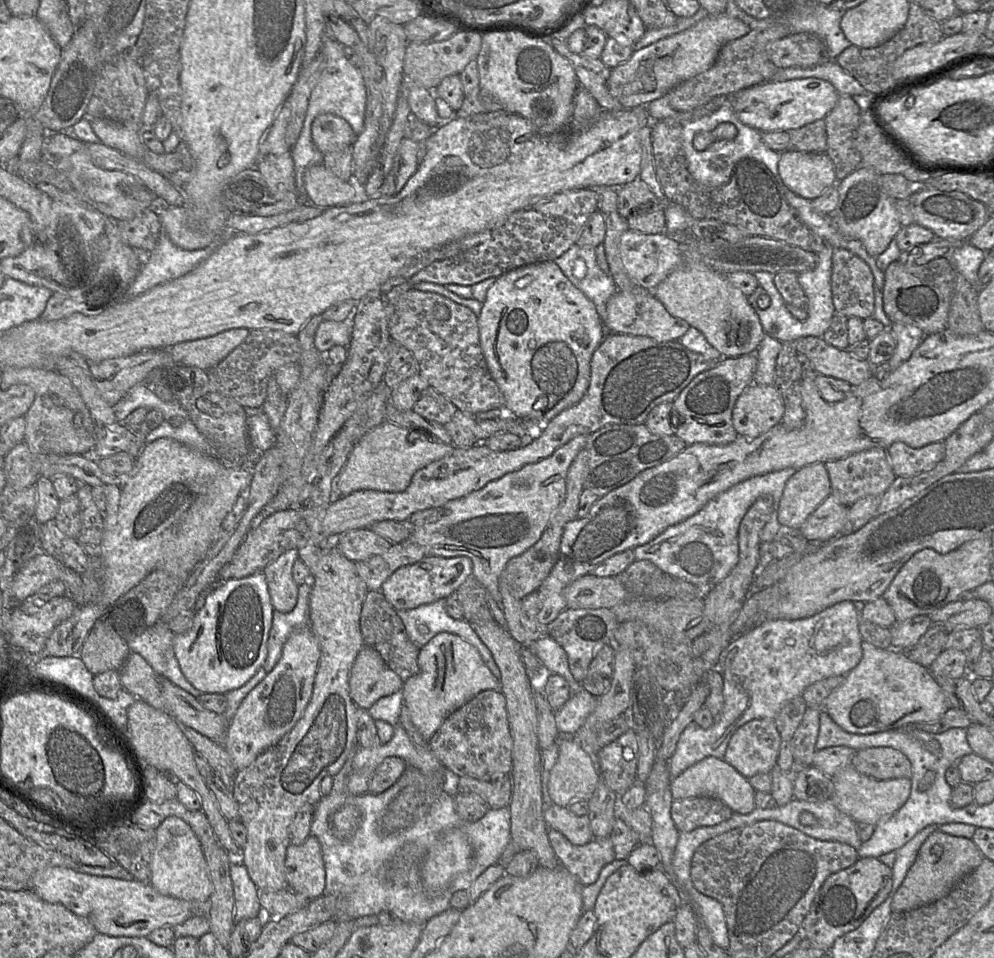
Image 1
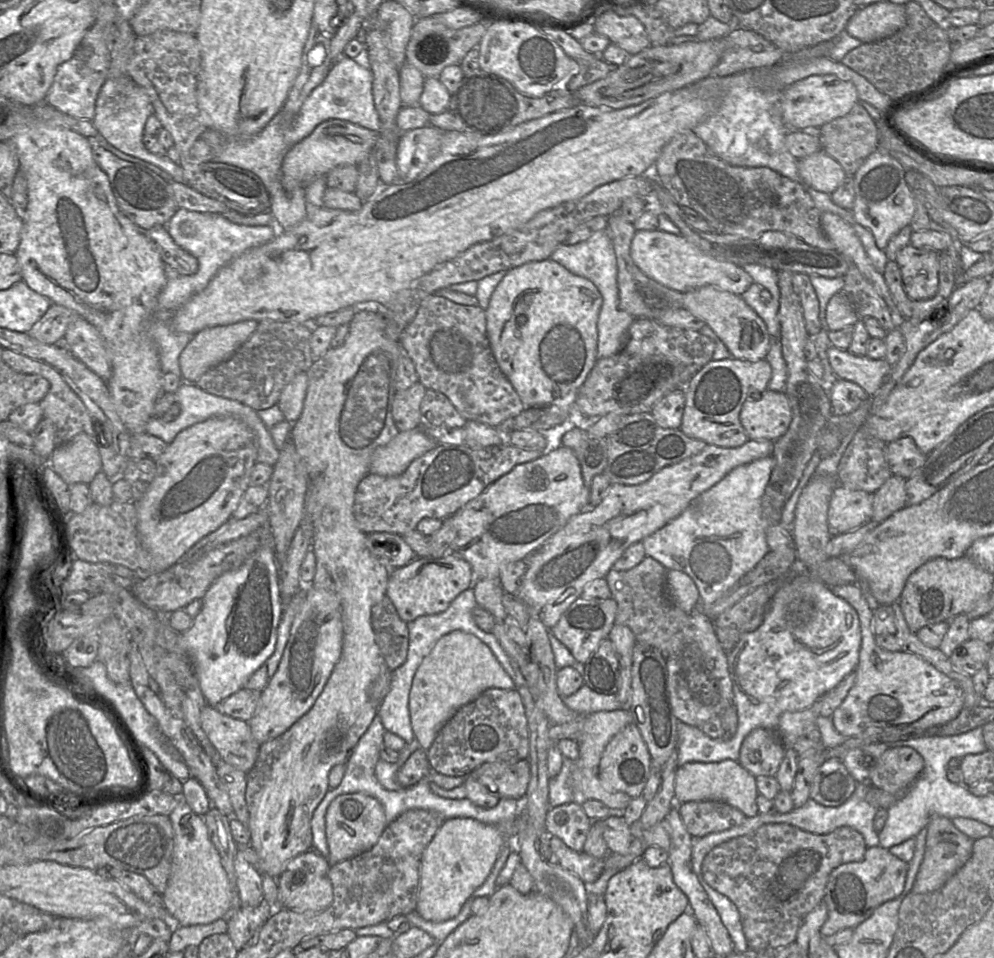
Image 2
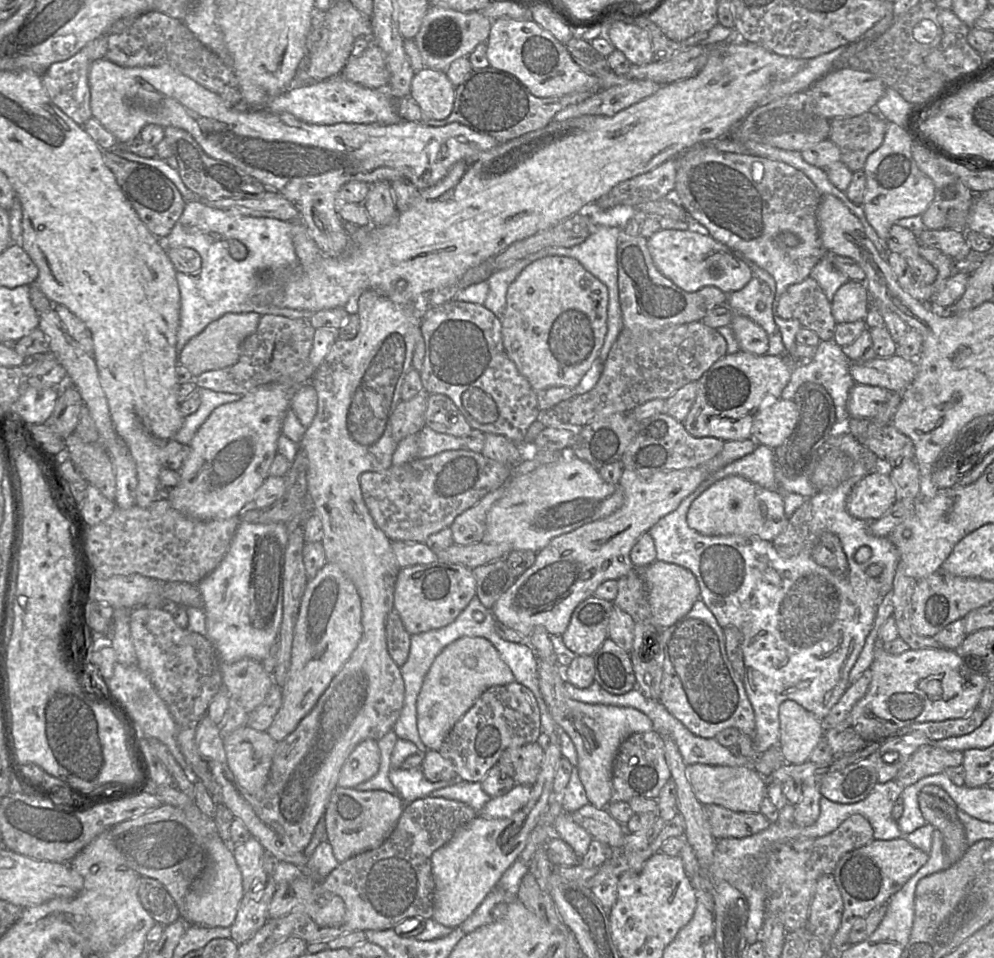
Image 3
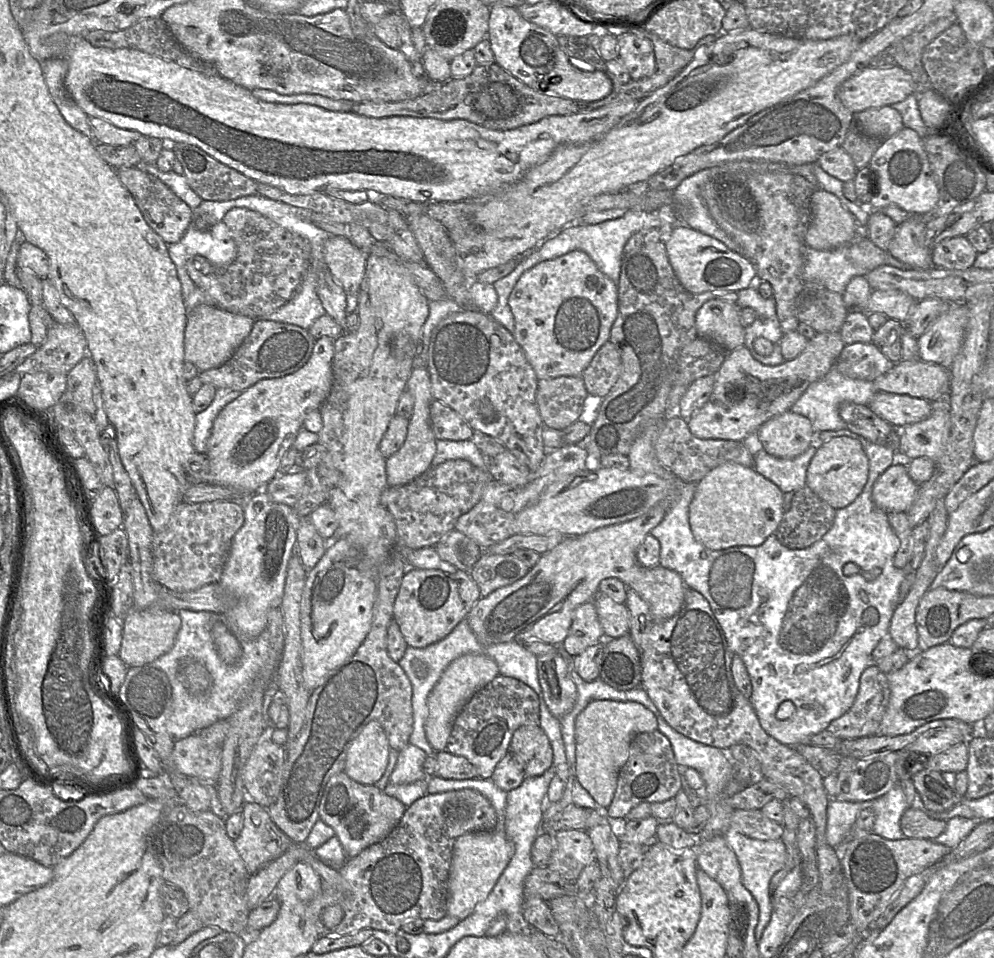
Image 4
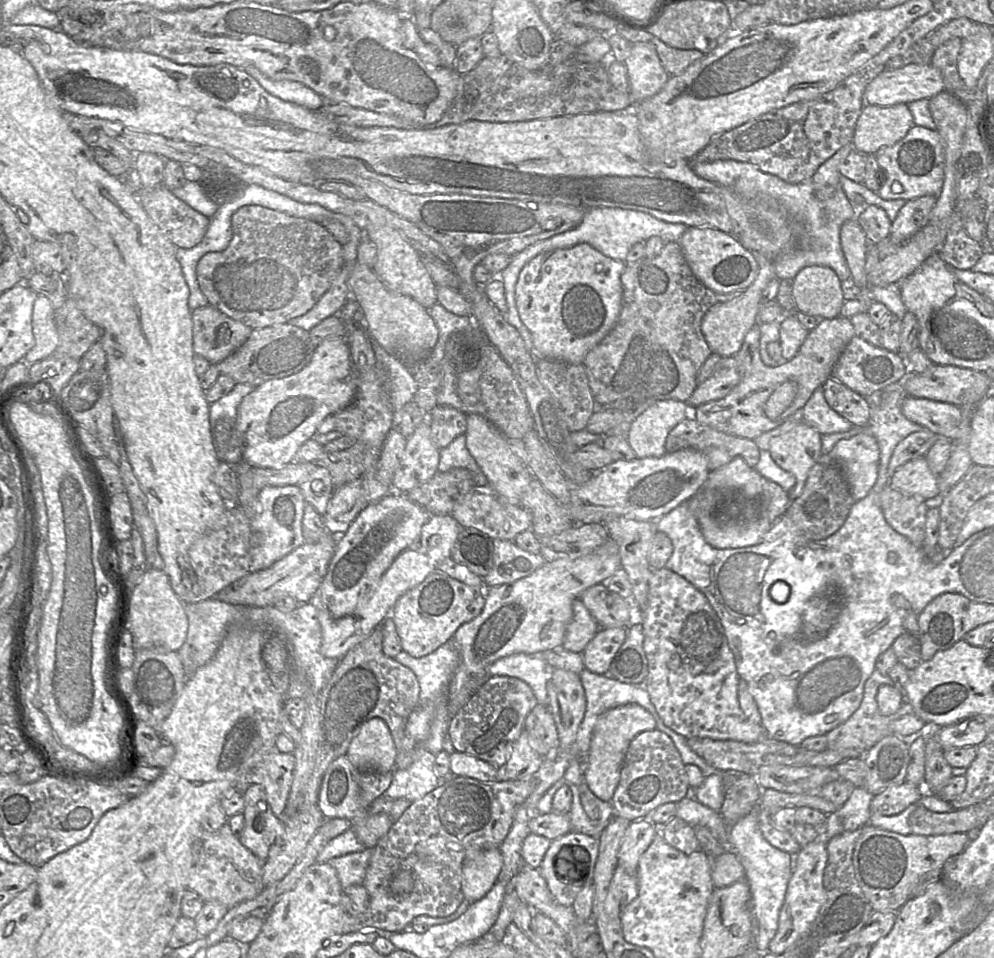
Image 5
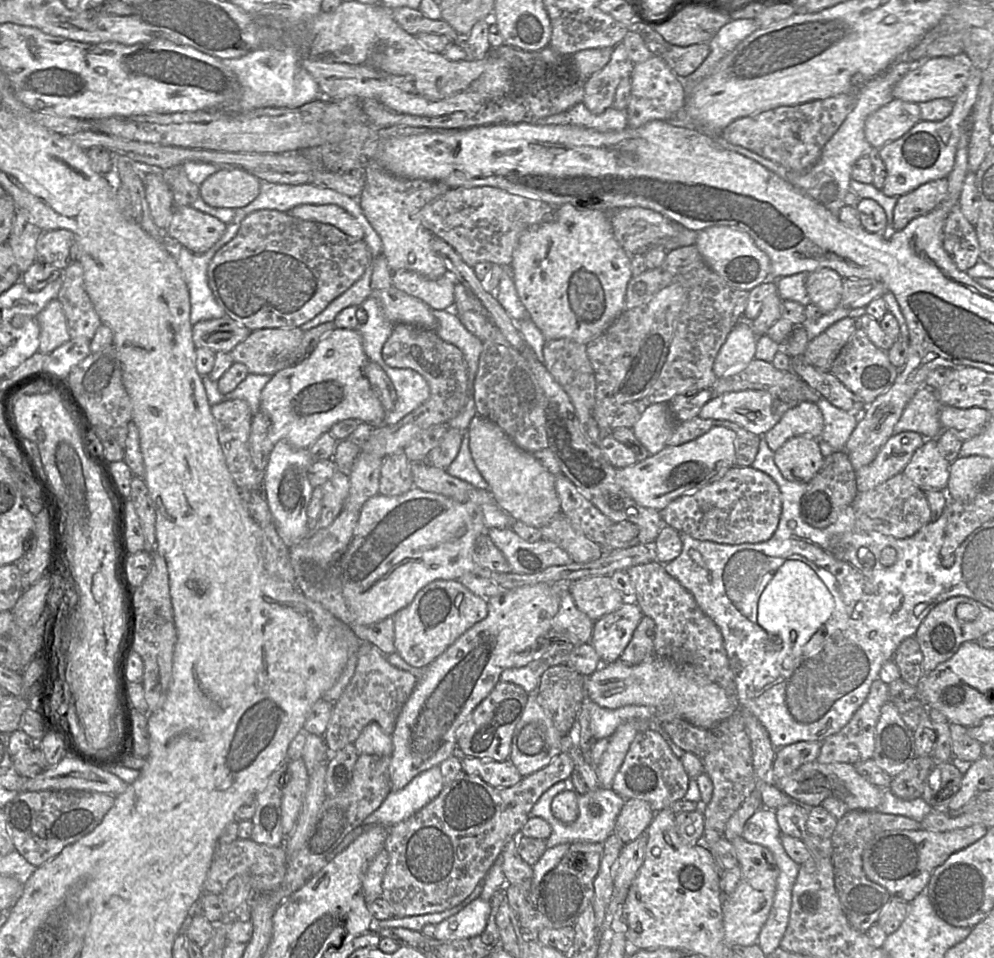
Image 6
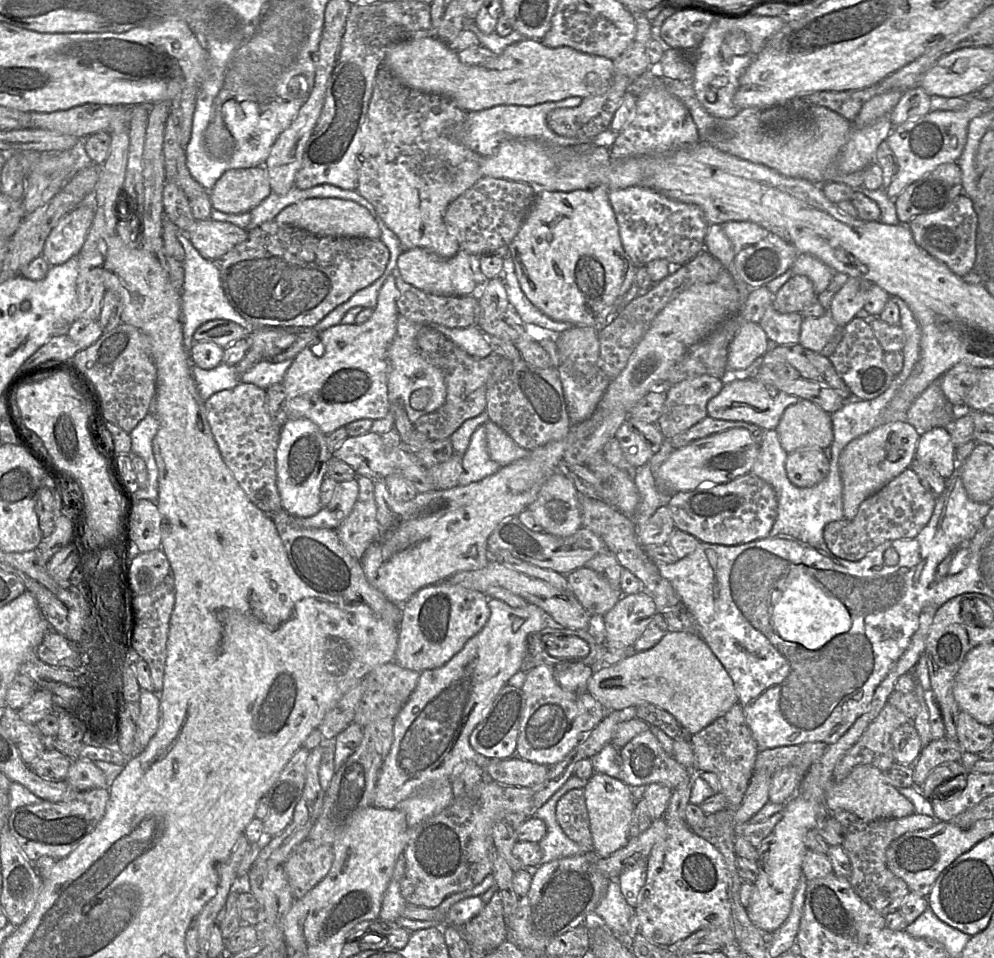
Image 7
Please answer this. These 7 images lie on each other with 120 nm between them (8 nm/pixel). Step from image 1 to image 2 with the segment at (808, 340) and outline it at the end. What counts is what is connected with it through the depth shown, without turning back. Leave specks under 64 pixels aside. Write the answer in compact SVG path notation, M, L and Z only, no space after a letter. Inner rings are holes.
M831 346L827 354L835 375L840 379L856 383L870 397L878 392L892 369L892 365L884 359L859 356L848 349Z

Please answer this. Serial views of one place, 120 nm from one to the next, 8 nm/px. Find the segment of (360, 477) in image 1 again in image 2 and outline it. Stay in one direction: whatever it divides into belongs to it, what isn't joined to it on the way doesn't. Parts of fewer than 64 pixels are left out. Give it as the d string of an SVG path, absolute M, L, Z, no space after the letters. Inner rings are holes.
M422 429L401 431L371 456L370 473L385 477L402 474L410 463L436 448L438 443Z

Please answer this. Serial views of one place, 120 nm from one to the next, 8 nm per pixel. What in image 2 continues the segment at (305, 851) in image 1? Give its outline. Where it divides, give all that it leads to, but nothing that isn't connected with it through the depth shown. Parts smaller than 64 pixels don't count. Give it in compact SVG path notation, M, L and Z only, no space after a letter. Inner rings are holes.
M313 849L291 859L277 879L280 907L303 912L319 912L328 908L333 901L329 867L329 862Z

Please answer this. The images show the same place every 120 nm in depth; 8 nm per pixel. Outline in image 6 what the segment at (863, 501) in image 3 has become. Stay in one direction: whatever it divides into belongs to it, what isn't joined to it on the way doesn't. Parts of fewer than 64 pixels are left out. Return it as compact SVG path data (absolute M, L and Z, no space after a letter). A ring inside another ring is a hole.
M930 438L915 451L902 473L924 492L946 491L950 465L941 455L937 440Z

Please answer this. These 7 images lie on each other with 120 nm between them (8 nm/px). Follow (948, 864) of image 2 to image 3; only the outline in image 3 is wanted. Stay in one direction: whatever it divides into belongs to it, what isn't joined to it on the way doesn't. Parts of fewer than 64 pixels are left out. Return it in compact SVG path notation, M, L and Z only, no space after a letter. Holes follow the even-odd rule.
M933 784L921 789L918 803L926 823L942 834L949 866L956 863L969 848L956 803L944 789Z

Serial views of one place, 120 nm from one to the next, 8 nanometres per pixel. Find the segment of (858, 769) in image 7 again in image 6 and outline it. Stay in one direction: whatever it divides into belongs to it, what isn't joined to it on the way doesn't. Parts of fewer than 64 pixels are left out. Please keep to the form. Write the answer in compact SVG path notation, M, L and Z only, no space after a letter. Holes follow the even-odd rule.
M808 762L792 774L778 780L776 786L808 808L821 805L828 797L836 797L848 806L849 811L875 811L879 809L884 794L883 789L867 781L856 771L855 766L849 763Z

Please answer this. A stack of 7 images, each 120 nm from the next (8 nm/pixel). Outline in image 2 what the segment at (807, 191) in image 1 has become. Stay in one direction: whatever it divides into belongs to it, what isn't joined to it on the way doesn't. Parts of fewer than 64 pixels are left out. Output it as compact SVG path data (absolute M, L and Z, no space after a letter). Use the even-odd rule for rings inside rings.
M824 150L798 159L798 172L805 186L827 194L836 190L846 177L841 165Z

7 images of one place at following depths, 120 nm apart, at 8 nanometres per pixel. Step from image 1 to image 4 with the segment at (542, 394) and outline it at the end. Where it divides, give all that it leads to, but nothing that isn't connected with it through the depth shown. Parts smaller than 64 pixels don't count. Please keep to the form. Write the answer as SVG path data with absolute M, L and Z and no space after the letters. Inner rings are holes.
M575 250L554 259L542 261L525 271L511 290L508 297L508 305L515 322L512 335L524 351L526 359L533 368L537 379L549 379L560 376L581 376L596 352L609 340L611 327L618 314L618 287L616 283L597 268L596 264L585 252Z

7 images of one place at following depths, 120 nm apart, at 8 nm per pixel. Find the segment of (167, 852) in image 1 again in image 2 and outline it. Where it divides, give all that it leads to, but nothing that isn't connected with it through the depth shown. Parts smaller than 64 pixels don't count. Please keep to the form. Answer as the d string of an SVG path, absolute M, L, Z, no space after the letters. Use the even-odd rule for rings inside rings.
M180 798L169 818L174 831L174 846L167 887L162 893L164 906L175 925L208 924L223 919L230 910L233 890L220 855L210 840L204 816L196 814Z

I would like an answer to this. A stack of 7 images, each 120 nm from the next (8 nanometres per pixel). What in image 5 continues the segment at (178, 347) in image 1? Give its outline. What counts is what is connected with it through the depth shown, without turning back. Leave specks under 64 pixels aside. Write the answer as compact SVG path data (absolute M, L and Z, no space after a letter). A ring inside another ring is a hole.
M211 305L191 311L192 344L194 354L213 364L238 349L250 335L252 328L234 320Z

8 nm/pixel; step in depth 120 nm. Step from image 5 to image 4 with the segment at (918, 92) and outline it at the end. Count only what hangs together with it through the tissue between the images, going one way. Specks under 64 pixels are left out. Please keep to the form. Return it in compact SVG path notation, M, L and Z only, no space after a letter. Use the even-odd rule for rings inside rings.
M867 67L844 81L838 96L845 107L857 114L867 109L891 106L915 92L915 81L903 68Z

